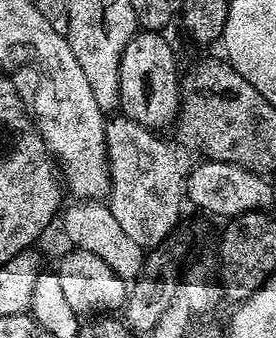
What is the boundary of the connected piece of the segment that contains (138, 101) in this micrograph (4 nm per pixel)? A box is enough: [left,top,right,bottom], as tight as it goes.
[120,29,181,132]

